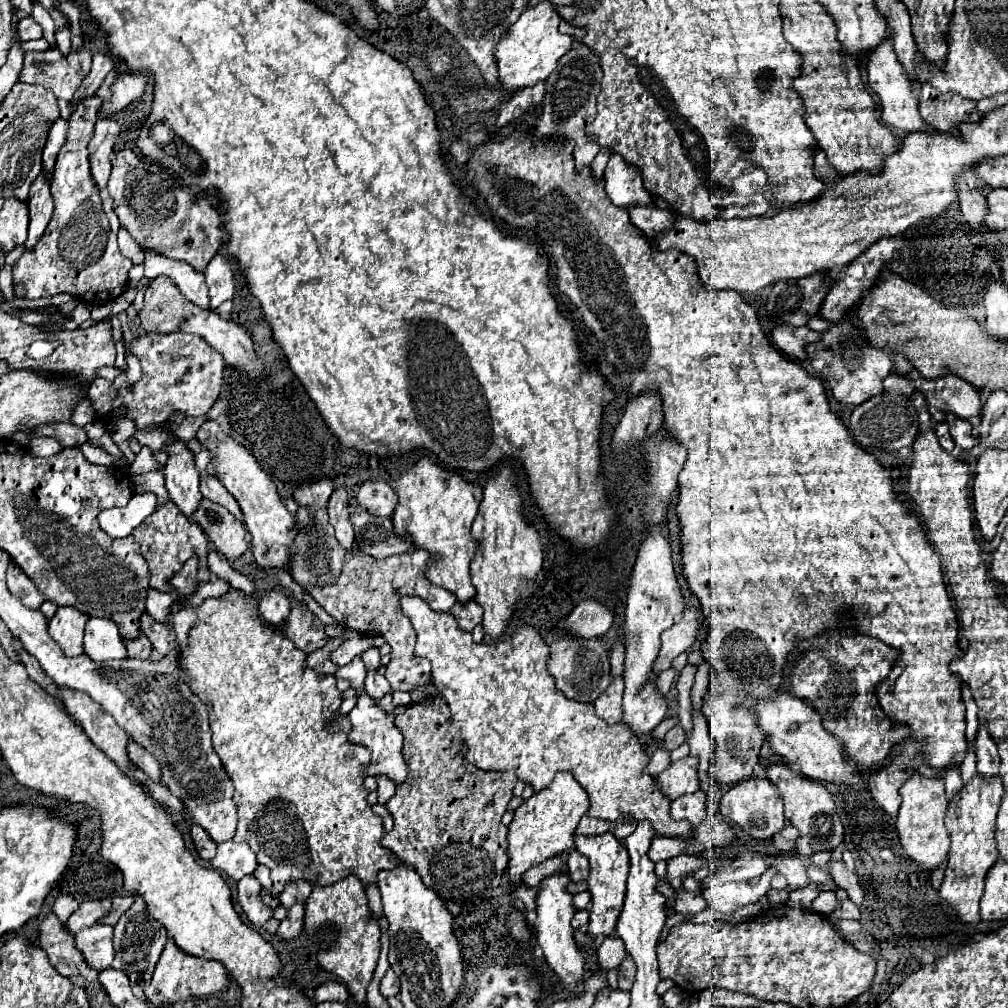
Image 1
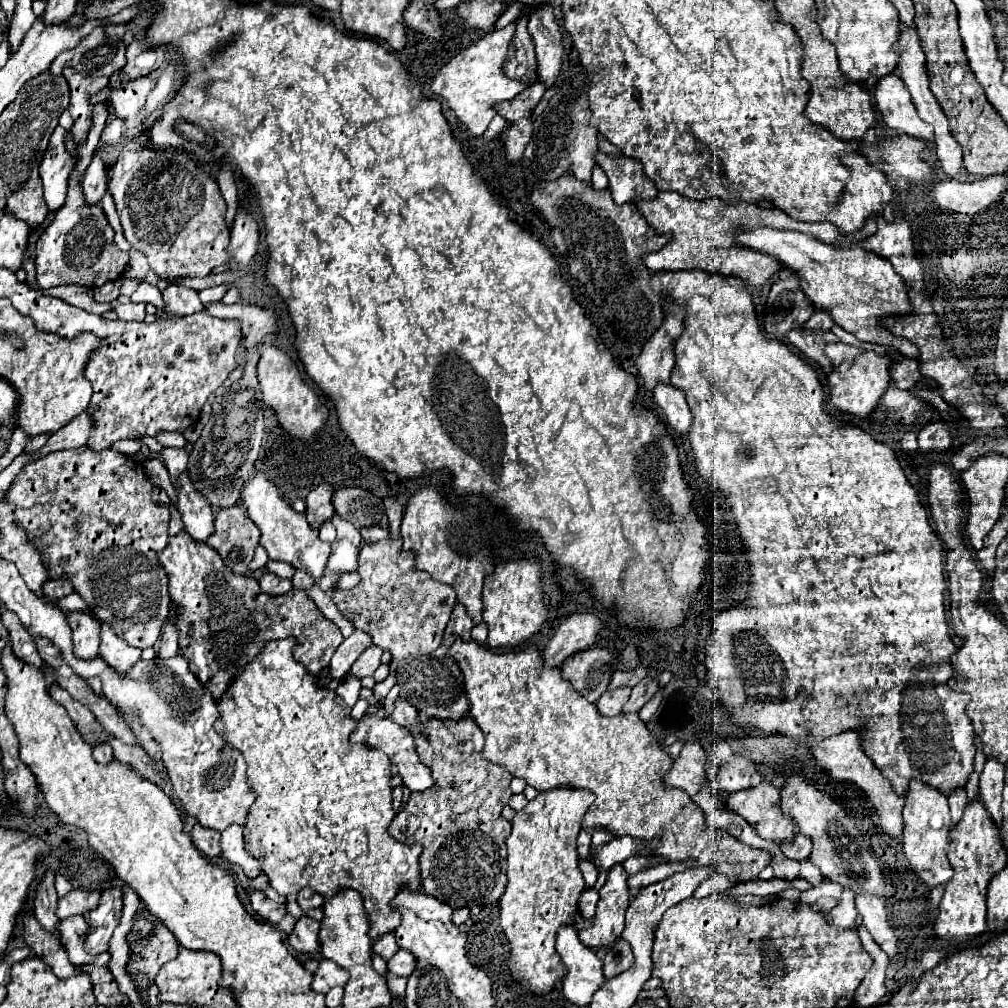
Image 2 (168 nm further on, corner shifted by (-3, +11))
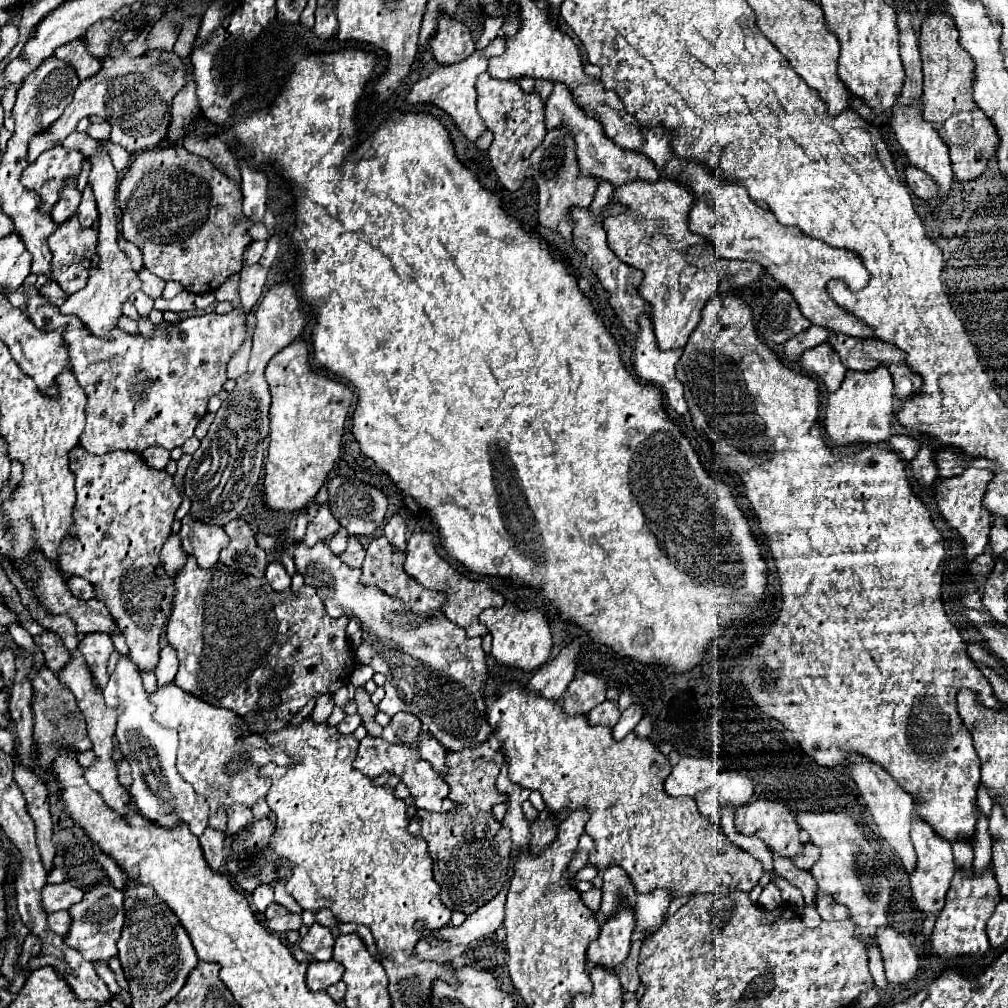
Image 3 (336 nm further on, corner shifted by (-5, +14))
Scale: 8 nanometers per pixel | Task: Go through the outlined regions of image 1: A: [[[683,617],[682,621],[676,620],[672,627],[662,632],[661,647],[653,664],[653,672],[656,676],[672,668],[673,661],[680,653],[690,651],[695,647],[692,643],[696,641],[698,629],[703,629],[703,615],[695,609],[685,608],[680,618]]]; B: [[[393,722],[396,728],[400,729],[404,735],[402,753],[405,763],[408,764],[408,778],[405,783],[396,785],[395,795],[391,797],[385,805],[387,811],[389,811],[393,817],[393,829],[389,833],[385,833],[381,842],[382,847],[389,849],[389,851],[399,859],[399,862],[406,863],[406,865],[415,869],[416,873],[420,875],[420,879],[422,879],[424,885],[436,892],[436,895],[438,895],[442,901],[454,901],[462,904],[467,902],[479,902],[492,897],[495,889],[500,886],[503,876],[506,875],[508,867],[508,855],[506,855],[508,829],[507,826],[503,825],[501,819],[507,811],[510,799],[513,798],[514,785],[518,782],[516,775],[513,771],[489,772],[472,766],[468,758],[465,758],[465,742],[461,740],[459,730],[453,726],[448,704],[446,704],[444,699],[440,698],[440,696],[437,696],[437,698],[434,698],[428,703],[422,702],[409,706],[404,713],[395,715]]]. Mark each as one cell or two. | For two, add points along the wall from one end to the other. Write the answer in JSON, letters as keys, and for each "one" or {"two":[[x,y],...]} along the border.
{"A":"one","B":"one"}

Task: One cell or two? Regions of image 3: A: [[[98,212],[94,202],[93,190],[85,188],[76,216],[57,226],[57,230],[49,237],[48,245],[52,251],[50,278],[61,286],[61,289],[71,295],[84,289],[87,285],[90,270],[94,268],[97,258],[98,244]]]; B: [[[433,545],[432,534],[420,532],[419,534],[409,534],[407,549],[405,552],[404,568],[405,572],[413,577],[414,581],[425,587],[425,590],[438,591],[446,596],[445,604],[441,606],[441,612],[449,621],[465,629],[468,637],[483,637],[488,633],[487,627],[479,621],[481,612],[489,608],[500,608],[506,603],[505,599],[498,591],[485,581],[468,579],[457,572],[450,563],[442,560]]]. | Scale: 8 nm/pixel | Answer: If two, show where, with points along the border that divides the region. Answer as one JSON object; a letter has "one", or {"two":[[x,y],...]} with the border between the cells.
{"A":{"two":[[76,216],[77,221],[83,227],[96,226]]},"B":"one"}

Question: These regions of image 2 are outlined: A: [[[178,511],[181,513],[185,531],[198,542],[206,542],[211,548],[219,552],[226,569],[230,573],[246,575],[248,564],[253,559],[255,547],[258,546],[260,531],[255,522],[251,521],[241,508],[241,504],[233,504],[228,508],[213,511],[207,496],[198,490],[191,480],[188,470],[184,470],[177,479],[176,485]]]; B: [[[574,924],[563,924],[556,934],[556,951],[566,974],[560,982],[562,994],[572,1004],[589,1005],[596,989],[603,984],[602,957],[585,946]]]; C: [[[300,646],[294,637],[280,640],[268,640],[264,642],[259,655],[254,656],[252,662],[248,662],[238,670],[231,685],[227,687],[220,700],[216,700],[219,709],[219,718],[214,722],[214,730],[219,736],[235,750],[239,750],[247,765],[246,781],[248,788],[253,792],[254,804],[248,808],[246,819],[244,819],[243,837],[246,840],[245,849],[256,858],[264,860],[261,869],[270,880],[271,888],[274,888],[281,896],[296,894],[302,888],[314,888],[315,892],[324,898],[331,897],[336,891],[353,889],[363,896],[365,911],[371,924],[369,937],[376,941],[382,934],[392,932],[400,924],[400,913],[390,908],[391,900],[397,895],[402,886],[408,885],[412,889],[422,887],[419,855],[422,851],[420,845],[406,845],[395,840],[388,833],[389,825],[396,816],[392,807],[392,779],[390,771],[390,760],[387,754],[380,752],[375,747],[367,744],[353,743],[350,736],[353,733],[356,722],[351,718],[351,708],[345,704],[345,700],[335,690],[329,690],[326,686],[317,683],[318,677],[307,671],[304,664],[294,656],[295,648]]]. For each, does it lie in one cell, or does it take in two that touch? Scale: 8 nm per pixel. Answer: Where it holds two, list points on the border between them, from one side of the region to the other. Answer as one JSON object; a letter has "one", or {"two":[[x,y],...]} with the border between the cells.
{"A":{"two":[[215,512],[213,514],[213,527],[206,541]]},"B":"one","C":"one"}

